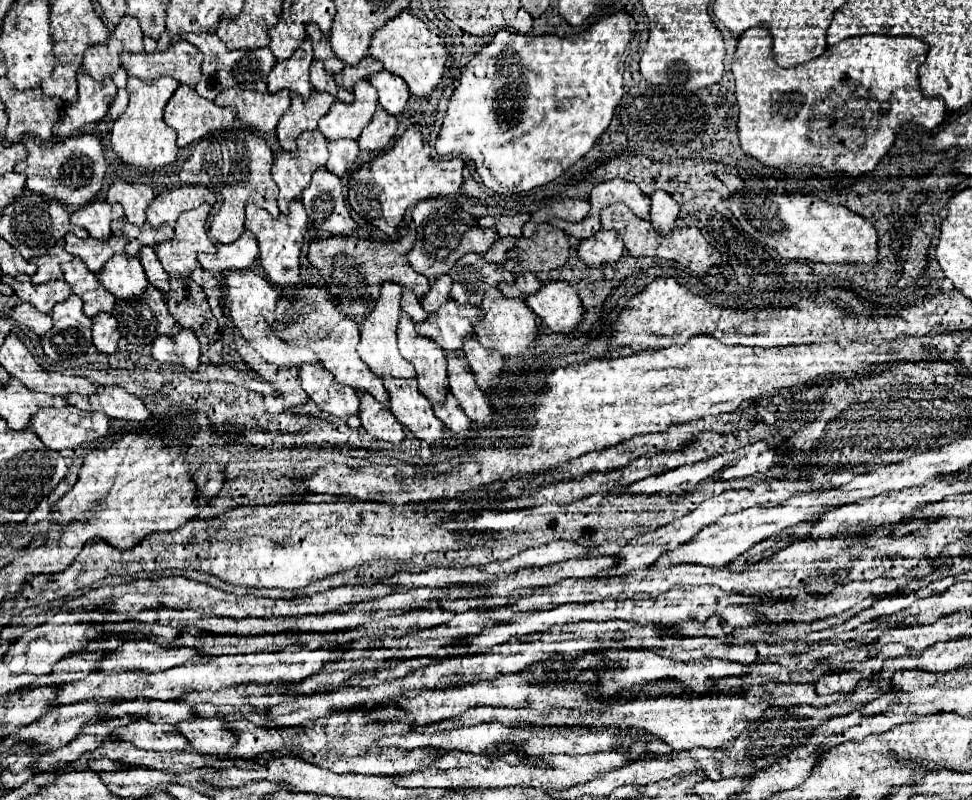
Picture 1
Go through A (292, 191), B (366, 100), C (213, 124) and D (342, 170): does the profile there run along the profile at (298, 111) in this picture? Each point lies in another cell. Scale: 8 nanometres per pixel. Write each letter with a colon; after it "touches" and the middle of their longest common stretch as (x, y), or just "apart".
A: touches (296, 142)
B: touches (324, 114)
C: apart
D: apart

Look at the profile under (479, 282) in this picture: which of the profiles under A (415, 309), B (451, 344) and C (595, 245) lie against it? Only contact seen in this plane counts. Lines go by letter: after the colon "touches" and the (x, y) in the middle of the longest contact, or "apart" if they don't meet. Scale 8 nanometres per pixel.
A: apart
B: touches (464, 304)
C: apart

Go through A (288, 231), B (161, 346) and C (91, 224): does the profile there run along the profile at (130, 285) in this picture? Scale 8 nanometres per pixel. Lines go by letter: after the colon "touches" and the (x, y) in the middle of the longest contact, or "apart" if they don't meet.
A: apart
B: apart
C: apart

